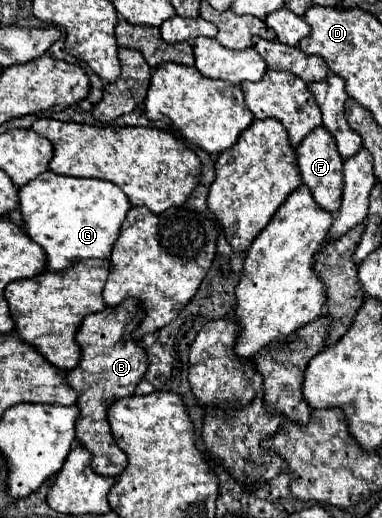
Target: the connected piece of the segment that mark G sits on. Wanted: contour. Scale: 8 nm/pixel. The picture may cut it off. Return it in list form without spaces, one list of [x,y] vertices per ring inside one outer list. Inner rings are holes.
[[[44,171],[18,191],[26,233],[44,249],[46,269],[60,271],[82,259],[108,259],[130,201],[110,181],[66,177]]]

